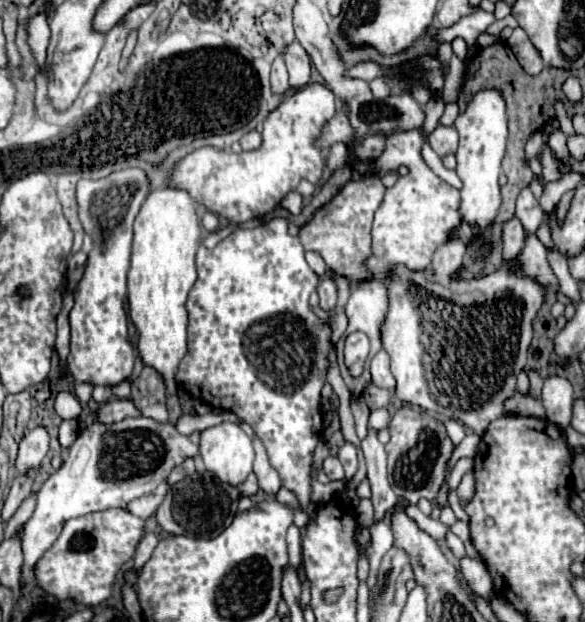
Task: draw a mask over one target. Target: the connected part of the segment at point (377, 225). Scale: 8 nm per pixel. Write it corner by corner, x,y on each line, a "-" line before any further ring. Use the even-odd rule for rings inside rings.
419,130
395,132
395,136
387,136
385,150
377,158
377,162
399,162
409,168
405,176
397,178
395,186
385,190
385,198
375,212
371,228
371,256
365,260
365,268
381,280
391,276
399,264
413,272
427,268
435,250
443,246
453,236
453,230
461,224
459,190
443,182
425,164
421,146
423,136

